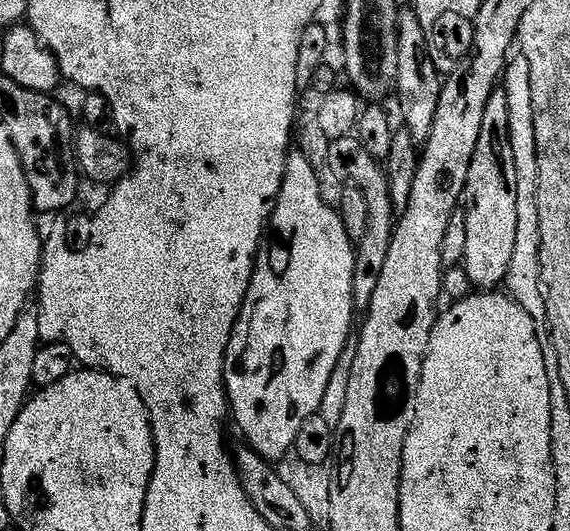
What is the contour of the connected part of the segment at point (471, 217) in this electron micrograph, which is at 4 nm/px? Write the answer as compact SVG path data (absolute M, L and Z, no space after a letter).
M495 90L483 114L479 142L467 170L463 211L467 226L467 250L463 269L477 290L493 290L504 285L511 258L519 246L517 227L521 212L517 209L517 156L513 153L513 136L509 133L511 103L504 91Z

